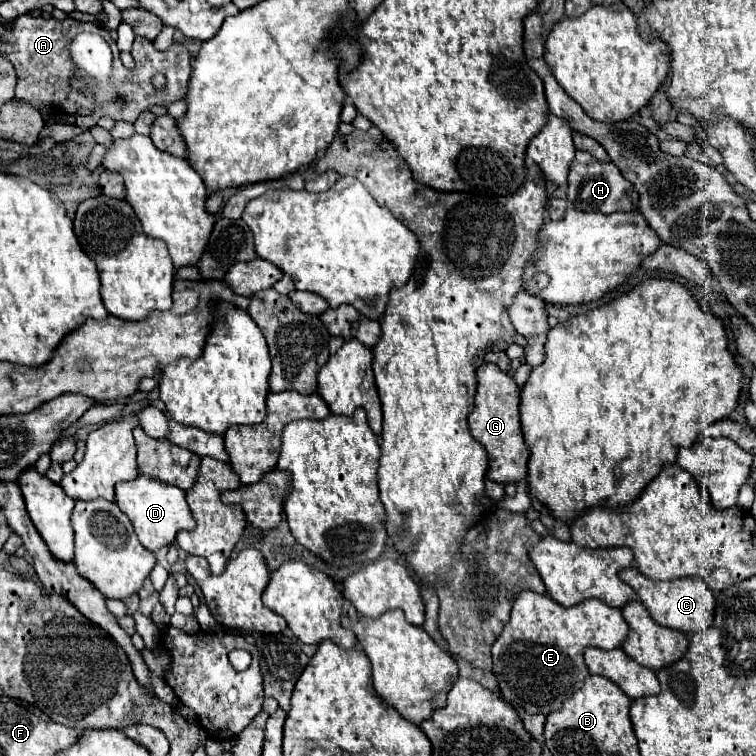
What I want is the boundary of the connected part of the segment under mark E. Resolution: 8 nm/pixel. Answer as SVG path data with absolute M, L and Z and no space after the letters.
M522 591L518 599L514 601L510 621L506 623L502 635L496 639L492 647L492 659L494 659L494 675L498 679L500 695L504 701L514 703L522 707L526 713L542 713L550 715L552 711L558 711L564 701L568 701L584 683L584 679L590 675L586 663L584 663L584 651L588 647L598 649L618 649L628 637L628 623L624 621L620 609L614 609L602 601L586 599L584 603L578 603L570 609L562 609L554 599L548 595L538 595L534 591Z

